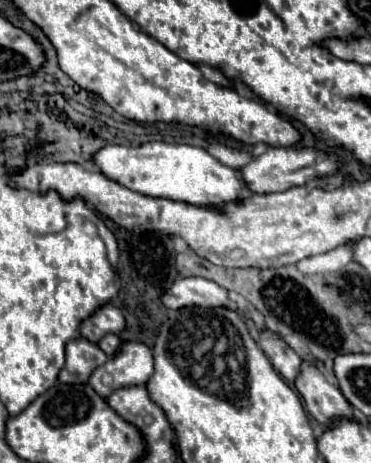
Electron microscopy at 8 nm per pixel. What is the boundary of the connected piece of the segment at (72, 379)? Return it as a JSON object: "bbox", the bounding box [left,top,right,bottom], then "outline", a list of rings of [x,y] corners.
{"bbox":[58,337,108,383],"outline":[[[84,337],[72,339],[66,345],[66,365],[60,371],[58,379],[62,383],[86,383],[90,373],[108,359],[96,343],[90,343]]]}

